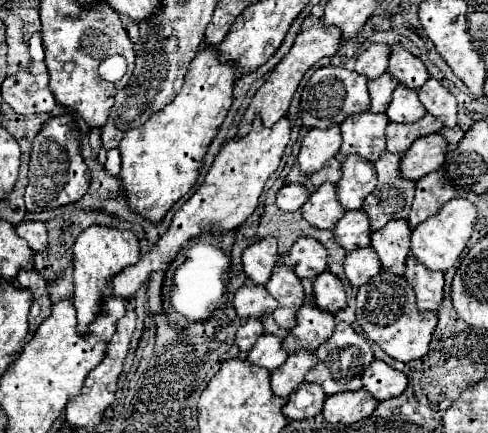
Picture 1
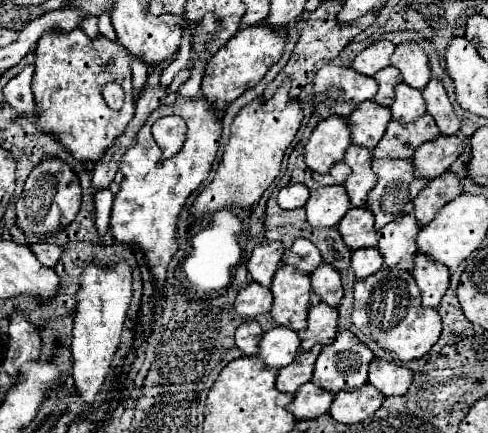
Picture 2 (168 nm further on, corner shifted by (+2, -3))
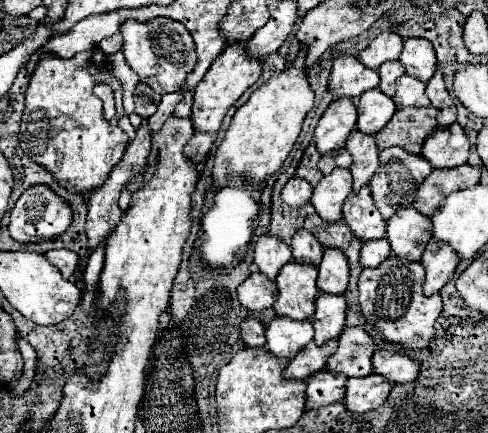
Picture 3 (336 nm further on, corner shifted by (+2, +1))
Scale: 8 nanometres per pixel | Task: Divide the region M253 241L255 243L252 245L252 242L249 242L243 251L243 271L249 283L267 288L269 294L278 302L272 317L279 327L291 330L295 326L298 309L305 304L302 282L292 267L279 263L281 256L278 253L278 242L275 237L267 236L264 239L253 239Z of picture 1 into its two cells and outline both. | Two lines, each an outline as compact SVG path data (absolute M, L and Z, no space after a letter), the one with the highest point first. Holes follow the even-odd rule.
M275 237L253 239L243 251L243 271L249 283L258 286L266 285L276 264L281 258L278 253L278 242Z
M278 263L273 268L265 288L278 302L273 318L279 327L291 330L295 326L298 309L305 304L302 282L292 267Z

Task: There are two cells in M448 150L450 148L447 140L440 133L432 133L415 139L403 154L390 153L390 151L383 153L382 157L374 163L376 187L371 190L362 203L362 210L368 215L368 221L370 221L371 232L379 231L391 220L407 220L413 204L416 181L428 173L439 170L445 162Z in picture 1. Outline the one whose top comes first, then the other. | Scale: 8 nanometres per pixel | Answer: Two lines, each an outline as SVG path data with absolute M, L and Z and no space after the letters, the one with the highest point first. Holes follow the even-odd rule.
M432 133L418 137L407 151L400 154L398 175L403 180L419 181L439 170L445 162L448 147L447 140L440 133Z
M386 151L375 166L376 187L365 197L362 210L368 215L371 232L379 231L391 220L407 220L413 204L416 182L398 175L400 154Z

